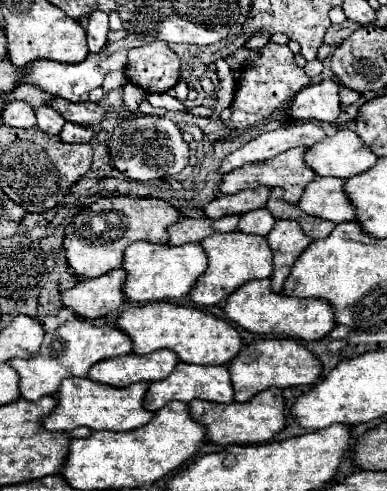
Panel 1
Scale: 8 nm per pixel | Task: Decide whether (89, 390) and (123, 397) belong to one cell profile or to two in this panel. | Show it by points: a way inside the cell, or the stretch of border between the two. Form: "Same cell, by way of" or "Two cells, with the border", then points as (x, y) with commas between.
Same cell, by way of (106, 392)

